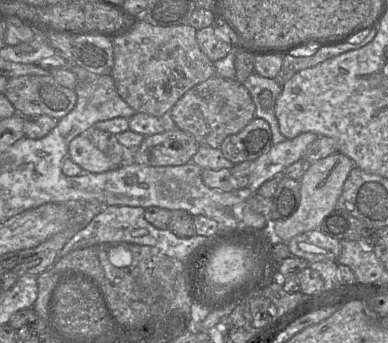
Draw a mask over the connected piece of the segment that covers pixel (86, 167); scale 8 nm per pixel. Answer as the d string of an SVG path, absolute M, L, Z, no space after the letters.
M81 134L70 142L68 156L83 172L102 173L115 168L112 161L92 143L88 134Z

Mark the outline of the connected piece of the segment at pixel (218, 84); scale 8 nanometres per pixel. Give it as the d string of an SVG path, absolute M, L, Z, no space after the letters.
M215 74L188 90L172 107L171 117L178 128L192 135L200 145L220 148L226 137L242 131L256 116L247 88L236 79Z

